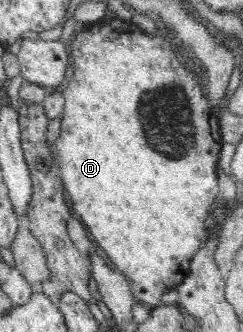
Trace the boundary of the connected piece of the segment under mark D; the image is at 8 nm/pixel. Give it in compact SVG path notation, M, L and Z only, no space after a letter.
M114 19L85 26L85 29L69 42L72 78L61 92L64 97L64 110L60 115L60 136L51 148L52 156L58 165L61 182L72 202L70 204L72 210L80 216L80 221L84 222L90 234L94 236L96 246L100 246L106 252L115 270L127 278L136 300L151 309L162 305L162 294L176 288L189 274L189 264L200 249L202 236L206 236L208 211L212 209L212 204L219 197L217 168L220 149L224 143L221 139L219 116L206 103L198 80L190 75L184 65L180 65L176 57L176 46L160 33L148 36L131 21Z

